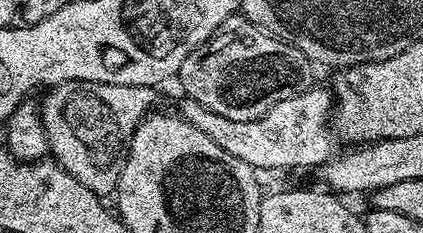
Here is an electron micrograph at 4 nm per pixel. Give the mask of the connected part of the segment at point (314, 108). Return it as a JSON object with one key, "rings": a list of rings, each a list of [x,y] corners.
{"rings":[[[315,87],[286,101],[278,101],[278,105],[254,121],[230,121],[230,117],[222,117],[222,113],[214,113],[191,101],[185,102],[182,114],[189,123],[202,129],[210,141],[222,145],[230,157],[238,157],[238,161],[246,161],[246,165],[261,172],[284,171],[287,167],[316,169],[334,155],[332,135],[328,132],[328,114],[333,114],[334,99],[329,92],[327,95],[322,88]]]}

